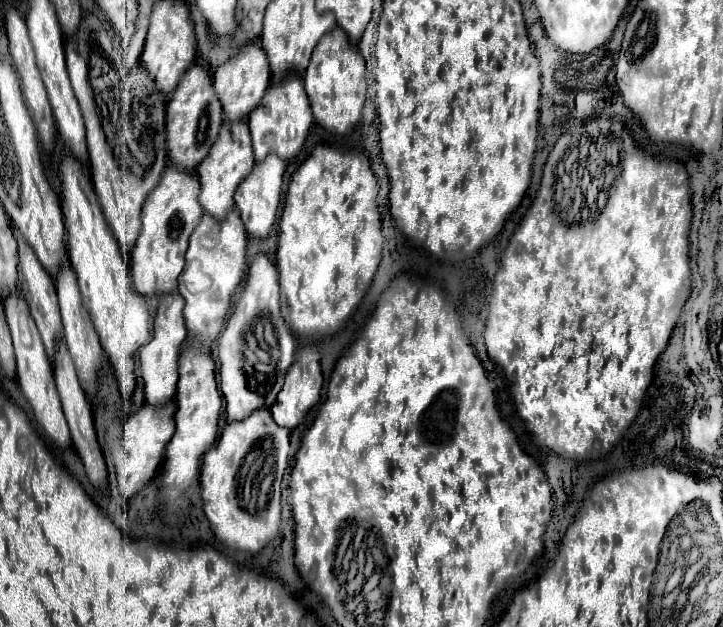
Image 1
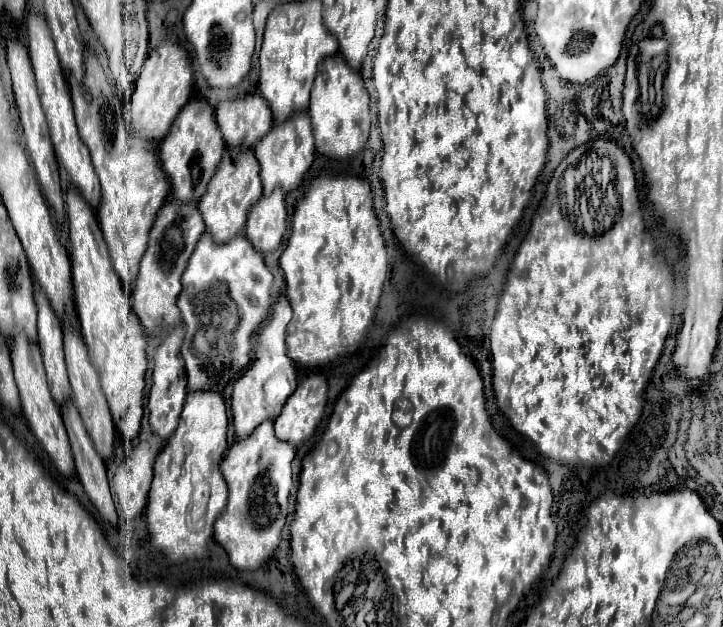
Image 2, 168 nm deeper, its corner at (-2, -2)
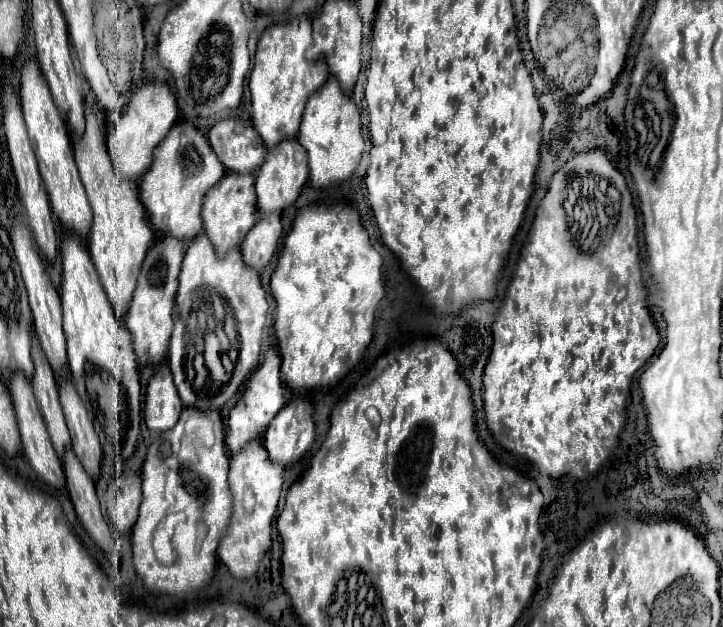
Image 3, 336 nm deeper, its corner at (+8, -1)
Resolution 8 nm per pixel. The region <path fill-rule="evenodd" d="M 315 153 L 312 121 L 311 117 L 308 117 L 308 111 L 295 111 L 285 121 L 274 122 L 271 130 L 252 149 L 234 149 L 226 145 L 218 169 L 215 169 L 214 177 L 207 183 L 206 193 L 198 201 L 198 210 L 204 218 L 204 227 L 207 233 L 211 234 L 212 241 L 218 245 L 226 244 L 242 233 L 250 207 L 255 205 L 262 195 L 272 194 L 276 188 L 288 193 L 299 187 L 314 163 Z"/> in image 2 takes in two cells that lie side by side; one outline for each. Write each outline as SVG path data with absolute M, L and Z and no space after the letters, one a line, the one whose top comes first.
M295 111L285 121L274 122L271 130L253 147L255 158L259 161L263 195L274 193L274 189L283 189L288 193L299 187L314 163L316 153L311 117L308 111Z
M226 145L218 169L215 169L214 177L207 183L206 193L198 201L198 210L204 218L204 227L211 234L212 241L218 245L226 244L242 233L250 207L262 195L259 161L255 158L253 148L234 149Z

